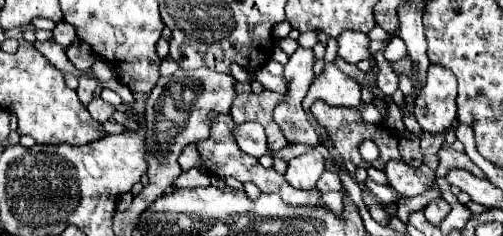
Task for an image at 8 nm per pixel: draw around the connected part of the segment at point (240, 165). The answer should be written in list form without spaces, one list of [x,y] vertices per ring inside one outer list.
[[[216,114],[214,122],[212,122],[212,134],[210,134],[210,138],[196,144],[198,152],[200,152],[202,160],[204,160],[204,164],[210,170],[214,170],[220,178],[232,176],[232,178],[236,178],[240,182],[254,182],[264,194],[276,192],[276,194],[280,194],[284,198],[284,202],[288,202],[292,206],[304,206],[304,204],[312,204],[312,202],[322,204],[318,190],[296,190],[296,188],[288,186],[288,182],[284,180],[284,176],[278,174],[278,172],[274,172],[274,168],[264,168],[264,166],[260,166],[258,158],[254,158],[250,154],[244,154],[236,146],[236,142],[232,142],[232,126],[236,126],[236,124],[232,122],[230,114]]]

